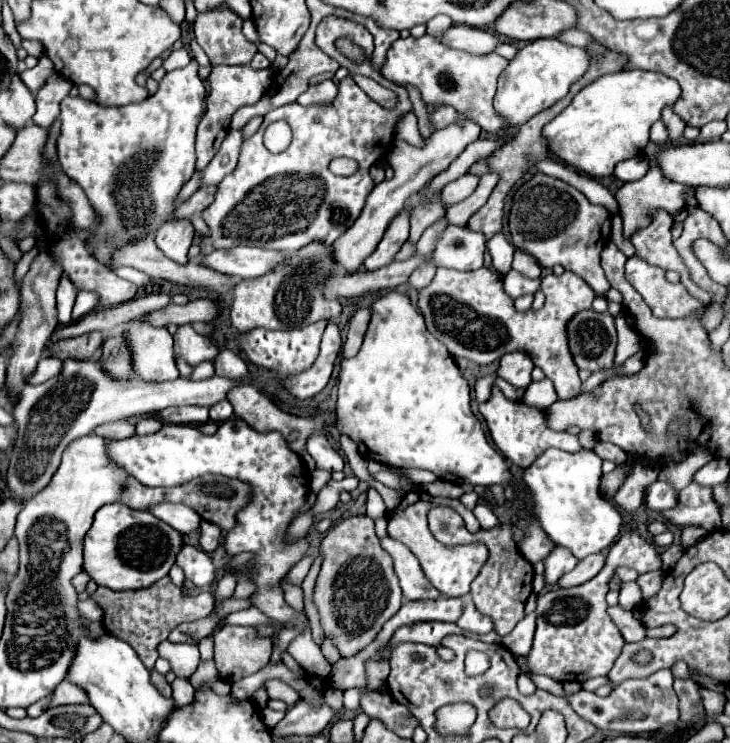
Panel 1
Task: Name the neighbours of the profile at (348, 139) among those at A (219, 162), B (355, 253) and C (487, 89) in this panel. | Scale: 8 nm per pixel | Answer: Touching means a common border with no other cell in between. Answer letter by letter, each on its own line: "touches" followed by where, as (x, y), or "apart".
A: touches (235, 166)
B: touches (357, 218)
C: touches (391, 80)

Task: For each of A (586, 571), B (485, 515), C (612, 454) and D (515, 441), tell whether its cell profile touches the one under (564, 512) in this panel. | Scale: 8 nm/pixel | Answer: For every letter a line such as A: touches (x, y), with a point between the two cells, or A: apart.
A: touches (588, 555)
B: apart
C: touches (598, 454)
D: touches (553, 447)

